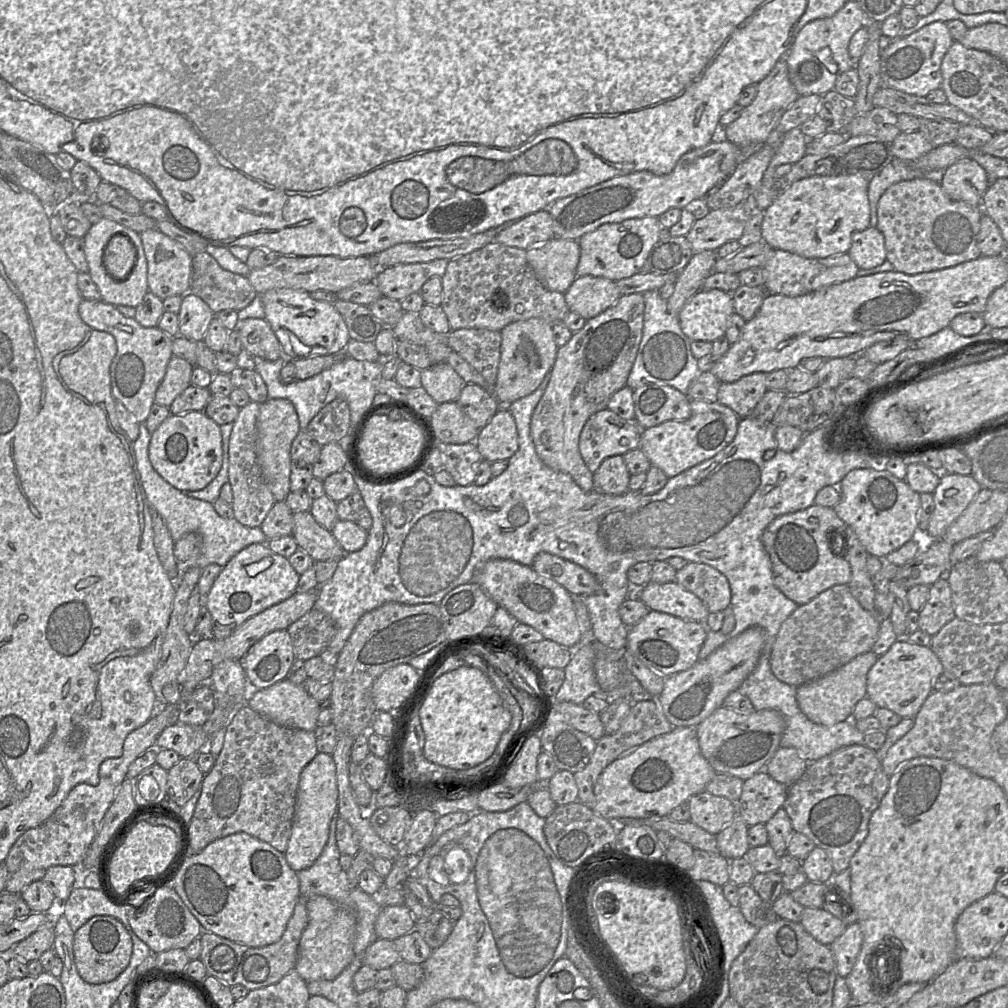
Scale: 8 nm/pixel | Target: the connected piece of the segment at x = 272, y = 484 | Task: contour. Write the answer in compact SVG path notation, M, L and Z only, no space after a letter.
M267 399L260 404L257 418L257 458L263 478L275 501L284 501L290 491L291 445L300 431L299 419L294 405L287 399Z

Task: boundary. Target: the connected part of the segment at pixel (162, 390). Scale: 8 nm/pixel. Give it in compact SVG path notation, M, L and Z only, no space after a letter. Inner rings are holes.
M173 356L166 374L155 394L155 403L170 407L175 398L191 385L191 374L195 366L188 361Z

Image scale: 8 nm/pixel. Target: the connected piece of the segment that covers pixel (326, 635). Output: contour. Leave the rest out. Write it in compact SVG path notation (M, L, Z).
M313 608L291 624L287 631L295 659L306 661L328 648L336 634L336 625L329 615Z

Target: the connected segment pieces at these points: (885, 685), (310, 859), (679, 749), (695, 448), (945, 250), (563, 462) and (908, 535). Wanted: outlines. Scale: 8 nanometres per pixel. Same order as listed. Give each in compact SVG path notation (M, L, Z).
M899 638L891 648L879 656L867 675L867 697L877 707L886 708L902 718L914 718L934 691L934 682L944 667L931 647L925 647Z
M320 753L302 770L296 794L291 835L285 859L292 870L299 872L309 868L322 853L329 837L329 827L338 809L336 765L332 755Z
M674 727L669 733L657 736L633 751L626 751L611 762L599 775L594 785L592 810L601 817L618 825L618 820L662 818L689 798L705 790L717 772L702 755L697 737L697 728Z
M690 400L691 415L686 420L670 420L657 426L641 430L639 448L649 459L651 465L661 469L668 478L679 475L706 460L711 459L730 444L737 433L740 418L730 408L719 402Z
M915 178L897 182L882 194L877 206L876 227L884 235L886 257L893 265L893 271L914 275L956 266L979 258L981 253L977 246L977 235L983 213L981 205L971 205L951 199L943 191L940 183L925 178Z
M623 294L615 304L588 319L570 340L558 347L548 385L536 405L530 433L540 459L550 468L567 473L585 492L594 489L593 473L579 451L580 433L591 415L606 409L611 396L626 386L642 338L644 296Z
M854 469L840 482L840 501L833 507L837 516L856 533L869 553L884 559L910 541L918 527L920 494L886 470Z

